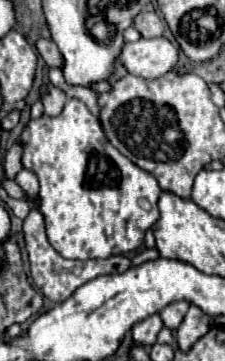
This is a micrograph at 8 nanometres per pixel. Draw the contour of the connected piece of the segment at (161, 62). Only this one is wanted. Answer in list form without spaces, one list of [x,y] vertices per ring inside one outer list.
[[[140,39],[136,43],[126,43],[120,53],[120,63],[128,69],[128,73],[144,77],[144,79],[158,79],[164,73],[172,71],[178,63],[178,49],[166,39]]]

